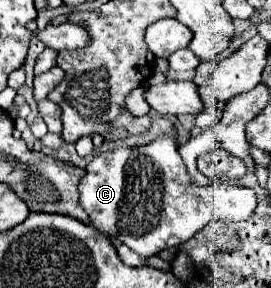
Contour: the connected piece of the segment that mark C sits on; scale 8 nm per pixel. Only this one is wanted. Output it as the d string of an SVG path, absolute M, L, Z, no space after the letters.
M163 135L163 137L159 137L159 139L155 139L153 143L149 143L149 145L143 145L143 147L133 147L133 149L115 149L115 151L109 151L109 153L101 153L101 155L97 155L97 157L93 157L93 161L87 165L87 169L85 169L85 177L81 179L81 183L79 183L79 193L81 193L81 205L83 205L83 209L89 213L89 217L91 217L91 221L93 221L93 225L101 231L101 233L105 233L105 235L109 235L113 241L121 241L121 243L125 243L131 251L135 251L135 253L139 253L139 255L143 255L143 257L153 257L155 253L159 253L159 251L163 251L163 249L169 249L169 247L177 247L177 245L181 245L181 243L185 243L187 239L191 239L197 231L201 231L207 223L211 223L211 221L227 221L227 223L241 223L241 221L245 221L251 213L253 213L253 209L255 209L255 193L251 193L250 188L241 187L239 185L229 184L229 180L233 179L209 179L209 177L205 177L207 179L207 183L205 185L200 186L207 186L209 181L211 184L209 187L199 187L199 185L195 185L195 183L191 183L191 179L187 177L187 171L185 171L185 165L183 165L183 159L179 157L179 153L177 153L177 145L175 145L175 141L171 139L171 137L167 137L167 135Z

